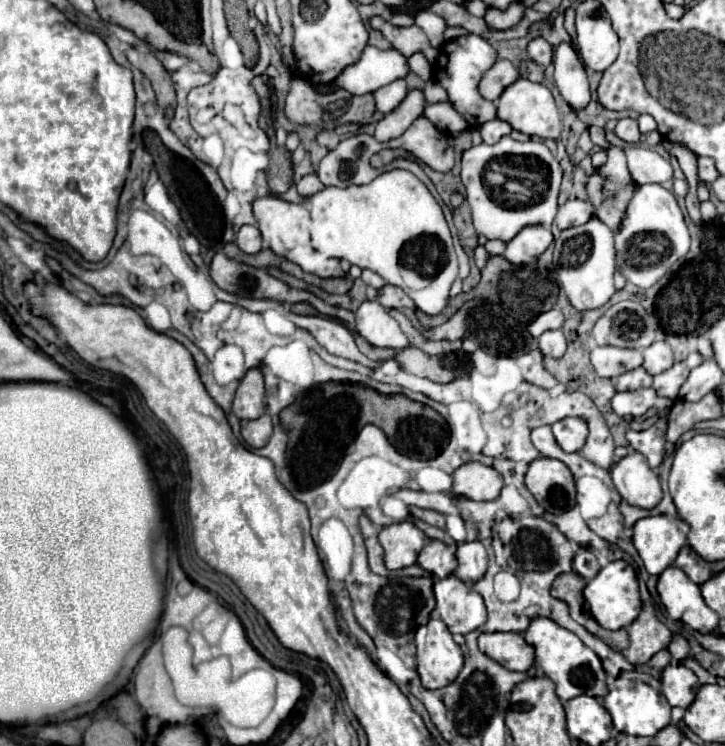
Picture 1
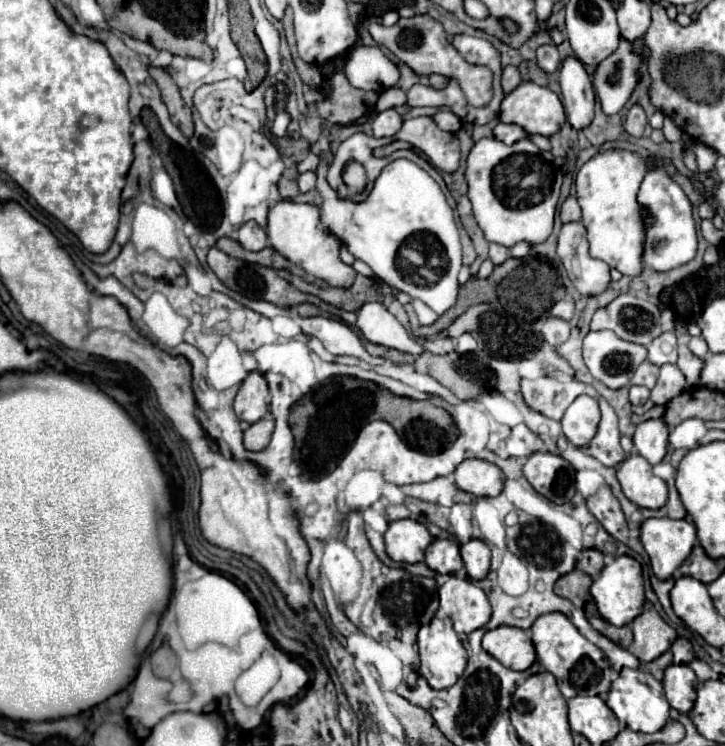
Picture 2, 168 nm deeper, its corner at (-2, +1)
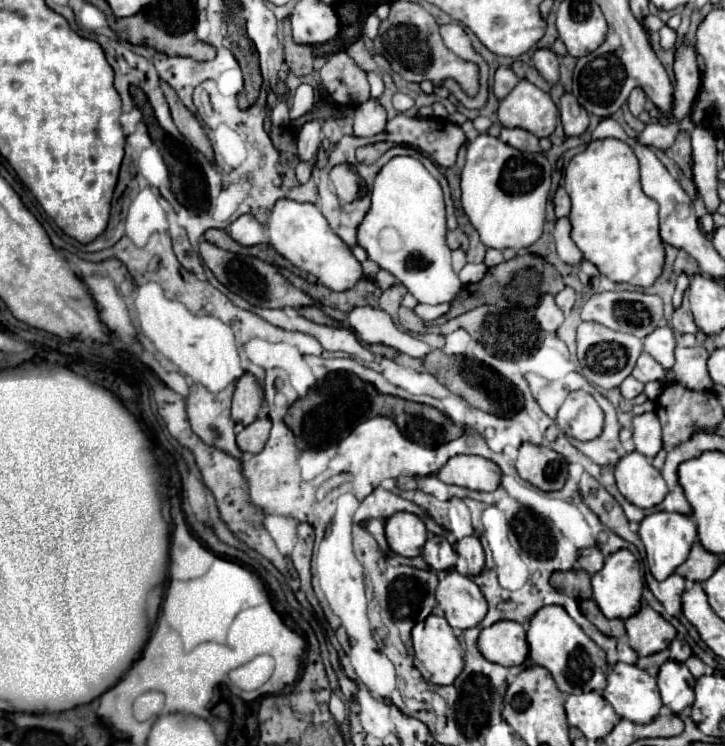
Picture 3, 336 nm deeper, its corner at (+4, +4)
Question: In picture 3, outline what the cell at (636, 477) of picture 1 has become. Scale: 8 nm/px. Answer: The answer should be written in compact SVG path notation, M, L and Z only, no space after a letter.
M640 452L626 454L616 464L614 476L622 496L638 508L654 508L668 492L662 474Z

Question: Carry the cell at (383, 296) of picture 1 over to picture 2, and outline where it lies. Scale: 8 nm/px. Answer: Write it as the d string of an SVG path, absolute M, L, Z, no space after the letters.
M414 299L412 305L414 305L414 309L416 309L416 315L418 315L418 319L420 319L420 325L432 325L432 323L440 317L440 315L436 315L428 305L424 305L424 303L418 301L418 299Z

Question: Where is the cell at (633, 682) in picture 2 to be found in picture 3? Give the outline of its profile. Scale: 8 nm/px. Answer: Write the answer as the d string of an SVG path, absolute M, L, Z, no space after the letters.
M618 662L612 672L608 674L608 686L602 694L616 710L616 714L620 718L626 718L634 724L648 724L650 720L654 720L654 716L658 716L660 708L662 708L662 698L656 686L656 678L650 676L646 670L640 670L634 664L624 664Z

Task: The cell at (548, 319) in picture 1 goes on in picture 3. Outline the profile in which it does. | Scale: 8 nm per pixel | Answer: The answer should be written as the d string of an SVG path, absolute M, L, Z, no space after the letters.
M564 288L562 292L556 294L556 304L558 304L558 308L560 308L564 314L570 314L574 302L576 302L576 294L574 294L572 288Z

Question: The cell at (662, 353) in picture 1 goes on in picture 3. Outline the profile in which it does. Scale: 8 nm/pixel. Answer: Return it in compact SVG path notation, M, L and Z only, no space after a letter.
M664 326L664 328L656 328L650 336L646 336L644 340L644 350L664 366L666 374L666 384L674 382L674 332Z

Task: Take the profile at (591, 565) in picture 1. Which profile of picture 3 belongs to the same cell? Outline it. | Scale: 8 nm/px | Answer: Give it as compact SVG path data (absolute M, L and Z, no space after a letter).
M596 546L586 548L586 550L580 550L578 566L580 566L582 570L586 570L590 576L592 576L594 572L598 572L598 570L602 568L602 564L604 564L604 558L602 558L602 554L600 554L600 550L598 550Z

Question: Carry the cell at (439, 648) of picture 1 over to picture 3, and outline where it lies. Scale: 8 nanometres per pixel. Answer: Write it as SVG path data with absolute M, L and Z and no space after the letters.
M430 614L424 622L416 624L412 630L412 646L416 652L414 666L432 684L452 684L464 668L464 648L460 646L458 638L454 636L454 632L444 616Z

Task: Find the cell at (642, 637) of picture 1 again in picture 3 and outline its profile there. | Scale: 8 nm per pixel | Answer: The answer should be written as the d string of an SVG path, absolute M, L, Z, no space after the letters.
M644 606L638 614L630 616L626 620L626 630L630 648L638 656L650 656L660 650L666 650L676 636L676 628L650 606Z

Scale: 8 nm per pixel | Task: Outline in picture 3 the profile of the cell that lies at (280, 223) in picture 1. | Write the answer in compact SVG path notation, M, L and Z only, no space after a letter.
M282 198L274 204L272 214L268 218L268 234L270 244L294 266L300 270L306 270L318 278L320 284L324 284L330 290L342 292L354 284L354 280L362 278L360 262L348 252L348 246L340 236L334 234L328 220L322 216L320 208L316 204L302 204L296 200Z

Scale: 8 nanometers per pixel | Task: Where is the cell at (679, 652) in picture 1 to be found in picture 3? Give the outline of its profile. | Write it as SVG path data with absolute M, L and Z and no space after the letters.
M676 638L672 644L670 644L670 658L676 660L676 662L684 662L686 658L692 656L692 650L686 642L682 642L680 638Z

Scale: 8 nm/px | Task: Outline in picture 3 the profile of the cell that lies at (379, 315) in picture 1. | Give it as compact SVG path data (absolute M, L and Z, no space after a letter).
M358 306L348 314L348 326L356 332L358 340L364 344L384 344L398 352L404 352L412 358L424 358L430 352L430 346L420 342L416 336L402 332L392 318L372 306Z

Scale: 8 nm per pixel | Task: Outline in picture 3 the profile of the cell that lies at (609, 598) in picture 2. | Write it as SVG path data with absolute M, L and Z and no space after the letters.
M618 550L616 554L610 554L604 560L604 568L592 576L592 588L594 588L592 598L596 600L598 608L602 610L606 618L626 620L634 616L634 612L640 610L640 598L642 598L642 588L644 588L638 560L634 558L634 554L630 550Z

